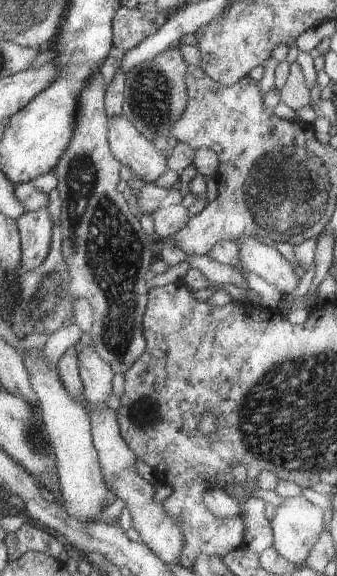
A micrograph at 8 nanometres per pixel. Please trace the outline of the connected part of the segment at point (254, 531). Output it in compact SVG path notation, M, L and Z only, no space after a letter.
M253 497L239 503L239 515L245 524L245 538L241 547L250 547L257 553L274 546L276 541L273 524L264 516L265 505L262 499Z

